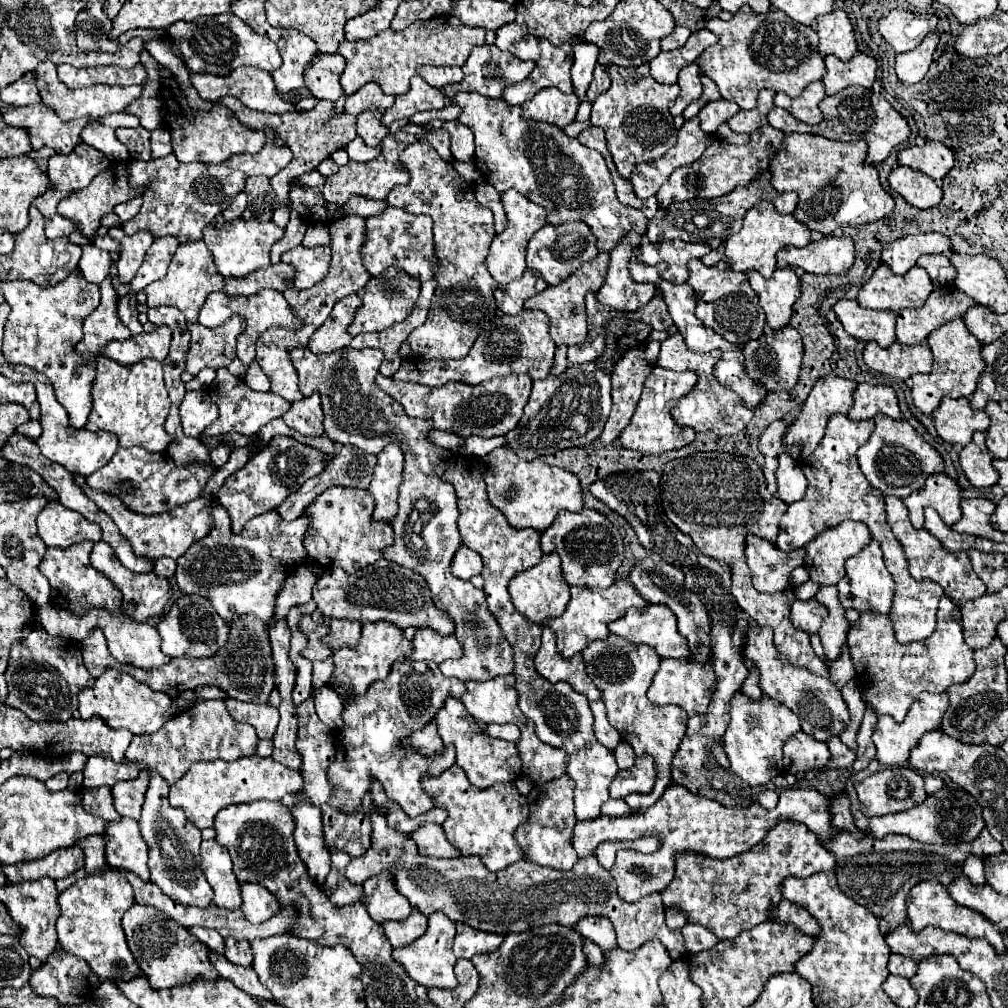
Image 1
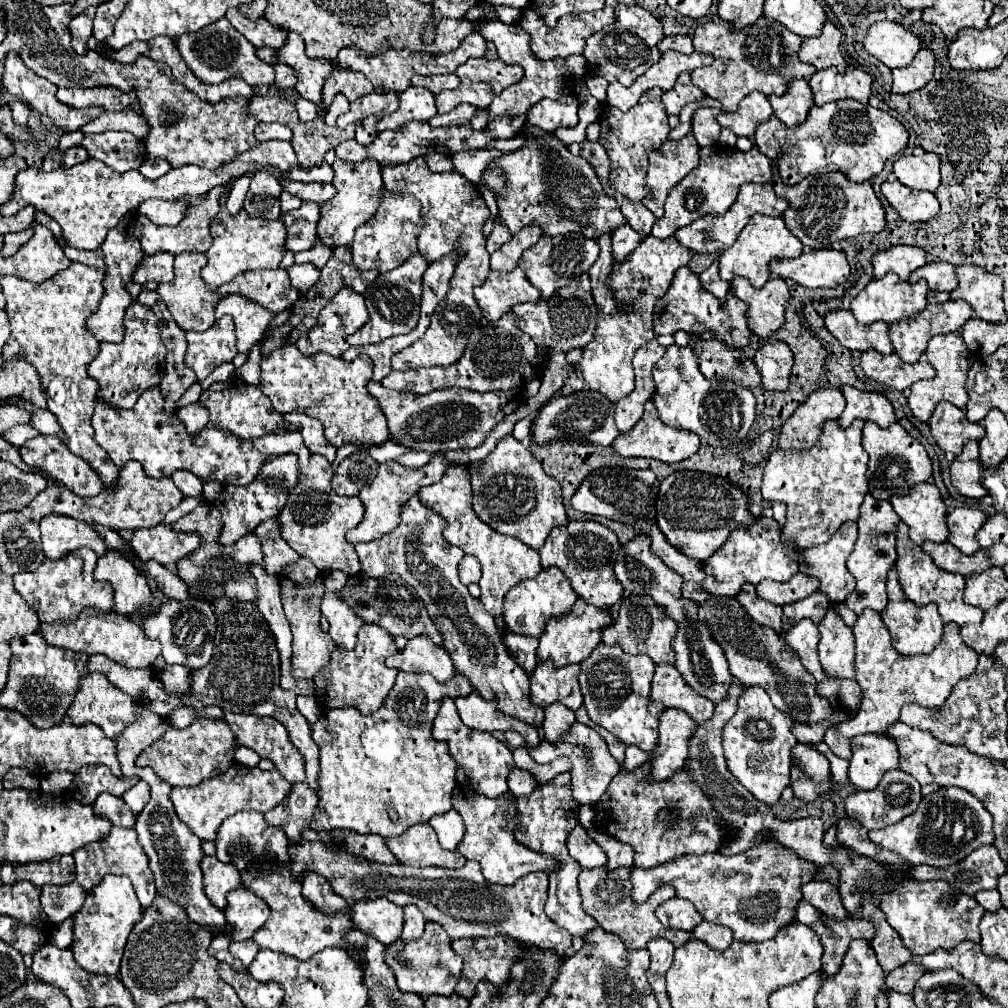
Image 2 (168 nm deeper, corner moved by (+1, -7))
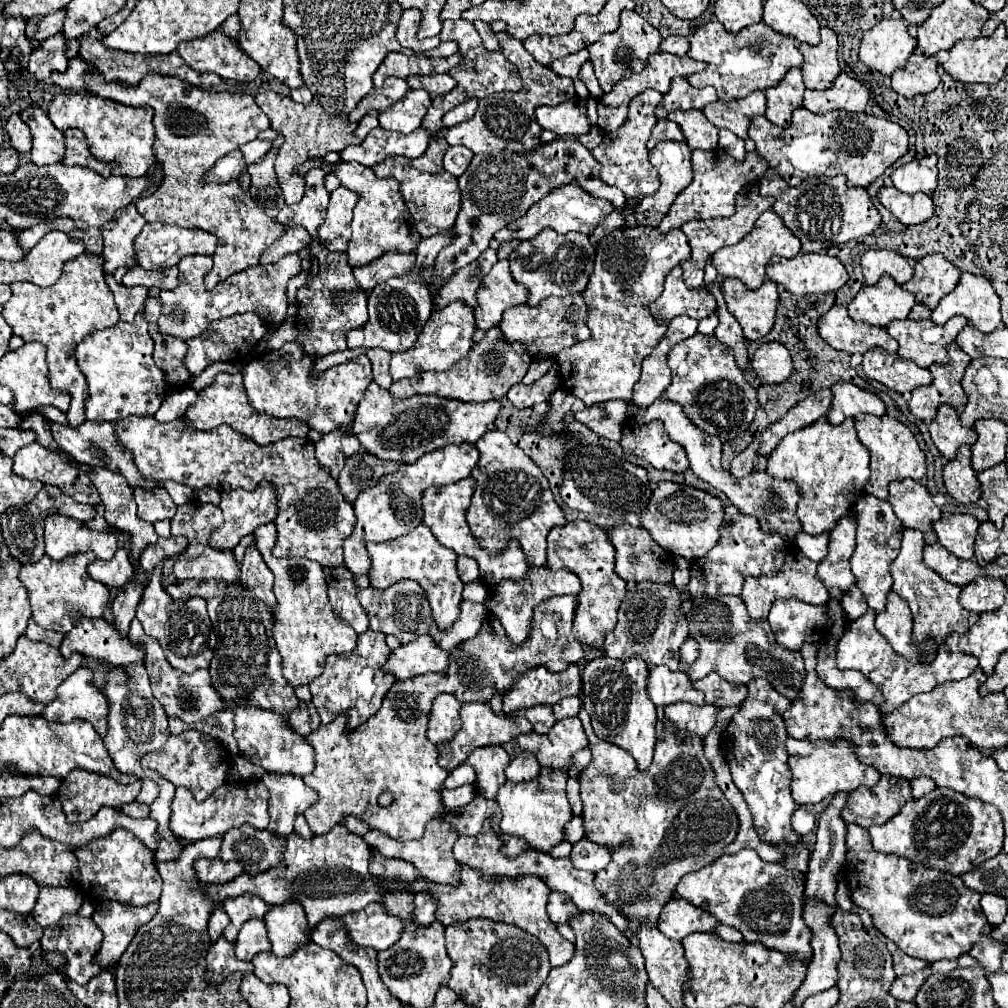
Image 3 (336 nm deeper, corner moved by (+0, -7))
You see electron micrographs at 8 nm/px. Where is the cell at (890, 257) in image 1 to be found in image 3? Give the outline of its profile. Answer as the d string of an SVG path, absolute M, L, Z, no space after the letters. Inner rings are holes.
M868 250L862 256L864 284L876 284L884 274L890 274L898 284L904 284L912 278L912 264L900 252L892 250Z

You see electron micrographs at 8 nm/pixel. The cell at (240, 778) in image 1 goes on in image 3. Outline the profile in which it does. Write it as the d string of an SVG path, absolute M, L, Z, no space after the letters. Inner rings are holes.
M262 780L224 782L224 786L220 786L216 792L212 792L212 796L208 796L208 800L204 800L204 802L196 802L192 792L188 792L188 788L176 788L176 796L172 800L172 816L170 816L170 830L174 834L178 834L190 842L196 842L196 840L204 840L204 838L212 838L212 836L222 836L232 826L240 826L244 822L256 826L258 830L264 830L268 826L268 788L264 788Z

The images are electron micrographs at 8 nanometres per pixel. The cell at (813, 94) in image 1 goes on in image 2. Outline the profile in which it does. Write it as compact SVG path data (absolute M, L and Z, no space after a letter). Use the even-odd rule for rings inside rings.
M799 78L787 84L787 92L783 96L771 96L769 102L773 106L773 114L791 128L807 118L807 112L813 106L813 96L807 80Z

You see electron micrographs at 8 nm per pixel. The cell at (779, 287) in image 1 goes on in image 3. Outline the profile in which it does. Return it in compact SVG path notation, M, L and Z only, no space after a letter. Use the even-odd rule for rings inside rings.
M726 278L722 282L722 292L728 310L740 322L746 340L764 338L776 318L778 308L778 286L766 280L760 288L750 290L736 278Z

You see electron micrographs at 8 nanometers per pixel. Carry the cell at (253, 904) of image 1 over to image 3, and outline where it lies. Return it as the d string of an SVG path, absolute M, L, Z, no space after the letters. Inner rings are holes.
M240 894L236 898L226 898L224 900L224 910L230 916L230 924L224 930L224 938L234 942L242 924L246 920L252 920L252 918L262 918L266 914L268 906L264 904L264 900L260 900L254 894Z

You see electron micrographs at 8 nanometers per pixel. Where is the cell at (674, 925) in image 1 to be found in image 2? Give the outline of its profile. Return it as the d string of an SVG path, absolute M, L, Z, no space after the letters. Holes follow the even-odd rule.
M677 896L663 902L657 908L657 918L663 926L681 928L681 930L687 930L687 932L693 932L693 928L703 920L689 900L683 900L683 898L677 898Z

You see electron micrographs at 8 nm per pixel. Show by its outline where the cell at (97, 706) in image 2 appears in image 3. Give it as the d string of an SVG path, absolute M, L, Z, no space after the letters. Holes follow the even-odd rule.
M78 668L58 688L58 698L44 708L42 716L54 722L72 722L74 718L88 720L104 738L108 734L108 702L102 690L94 684L90 668Z

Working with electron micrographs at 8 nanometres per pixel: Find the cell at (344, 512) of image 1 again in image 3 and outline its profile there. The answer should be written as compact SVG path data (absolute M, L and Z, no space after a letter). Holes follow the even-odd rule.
M128 416L116 420L114 434L116 440L134 454L138 472L148 480L174 480L194 490L210 486L218 492L234 488L254 490L262 478L272 482L278 492L278 516L274 520L278 536L272 554L276 558L304 556L316 560L324 568L344 564L342 540L354 530L354 508L340 494L338 482L320 468L310 438L284 438L260 446L230 426L218 426L204 432L186 422L186 418L162 424L154 416Z

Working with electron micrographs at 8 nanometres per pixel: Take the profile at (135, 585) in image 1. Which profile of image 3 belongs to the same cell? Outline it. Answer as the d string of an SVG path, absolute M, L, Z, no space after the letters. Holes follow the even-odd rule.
M118 548L118 552L112 556L112 560L92 562L88 566L88 574L92 576L92 580L98 580L98 582L106 584L108 588L122 588L134 576L134 566L130 562L128 550Z

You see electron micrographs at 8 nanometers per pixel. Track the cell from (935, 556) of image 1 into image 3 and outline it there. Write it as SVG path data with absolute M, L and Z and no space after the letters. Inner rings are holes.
M904 530L902 548L890 566L890 572L894 578L892 590L900 598L904 598L912 610L912 616L914 616L912 636L918 642L924 638L934 638L940 644L952 632L956 632L956 634L966 632L978 620L978 614L968 612L960 606L958 596L960 596L962 588L956 588L956 584L948 584L942 576L938 576L936 572L932 572L928 566L922 564L922 548L924 548L922 532Z

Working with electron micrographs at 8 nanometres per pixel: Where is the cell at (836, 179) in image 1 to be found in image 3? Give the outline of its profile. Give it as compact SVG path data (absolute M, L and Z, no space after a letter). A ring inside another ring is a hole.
M768 168L766 176L760 180L760 194L776 198L774 212L792 230L792 234L800 238L804 254L806 252L824 254L828 252L828 248L848 242L852 238L872 234L880 226L880 214L872 204L868 190L850 188L844 176L808 178L794 188L794 186L788 186L778 172Z

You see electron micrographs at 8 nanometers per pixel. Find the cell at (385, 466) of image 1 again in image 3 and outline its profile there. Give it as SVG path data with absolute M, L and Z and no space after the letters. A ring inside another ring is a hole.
M472 444L444 446L428 456L420 458L416 464L404 464L398 472L382 476L374 488L360 492L356 498L356 526L354 532L344 540L344 564L352 574L368 574L370 556L366 552L366 542L388 542L402 534L412 532L422 522L422 502L420 496L430 486L454 484L470 476L478 462L478 450Z

